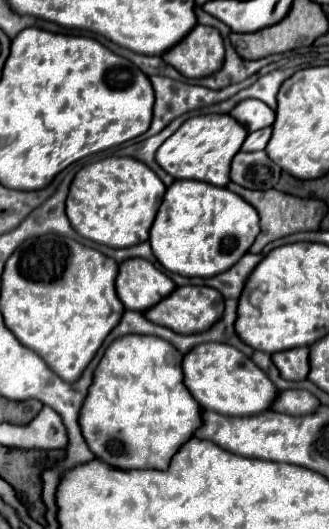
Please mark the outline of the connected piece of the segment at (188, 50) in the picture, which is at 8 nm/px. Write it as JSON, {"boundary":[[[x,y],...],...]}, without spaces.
{"boundary":[[[198,24],[180,44],[164,54],[164,60],[188,78],[206,78],[222,68],[224,54],[220,32]]]}

